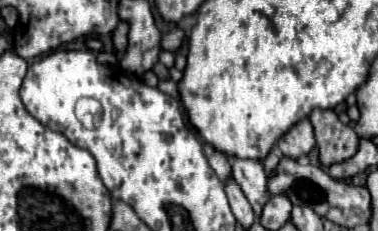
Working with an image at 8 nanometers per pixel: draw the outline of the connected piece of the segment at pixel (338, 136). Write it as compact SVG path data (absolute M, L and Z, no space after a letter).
M313 109L309 121L315 129L315 139L319 147L319 161L323 167L333 163L343 163L353 157L359 147L359 137L349 125L341 123L339 115L331 109Z

